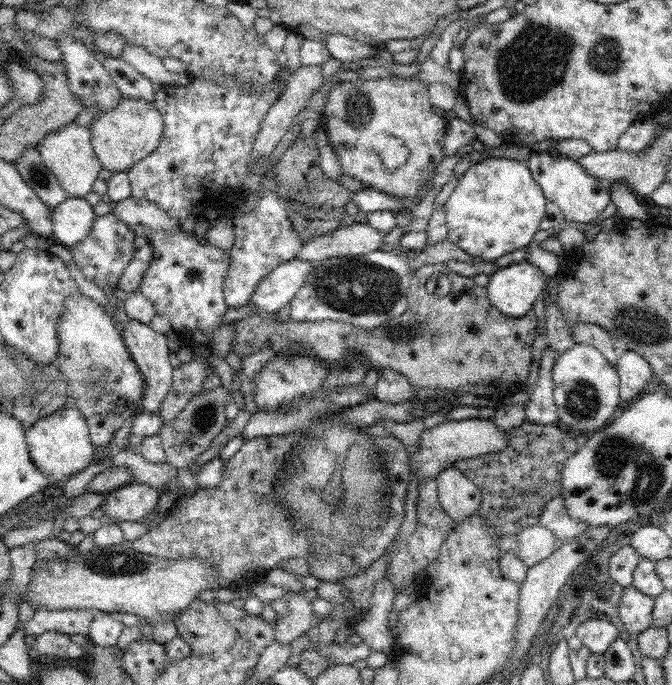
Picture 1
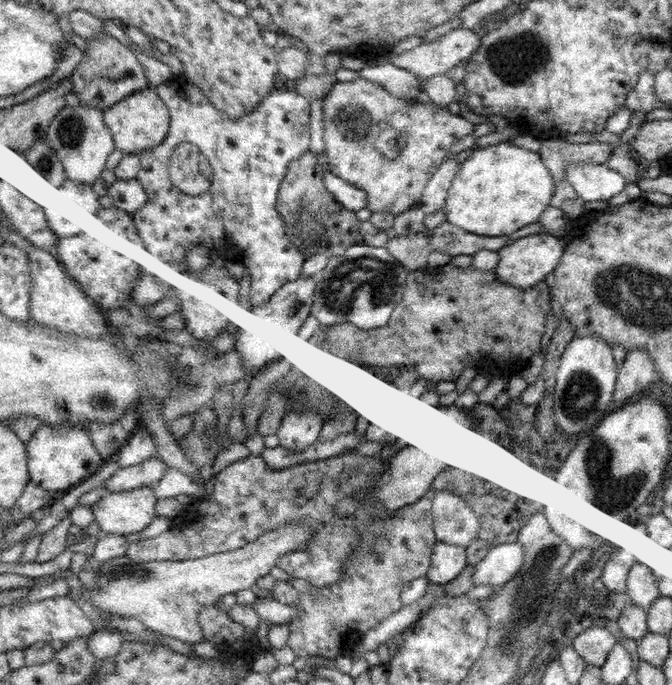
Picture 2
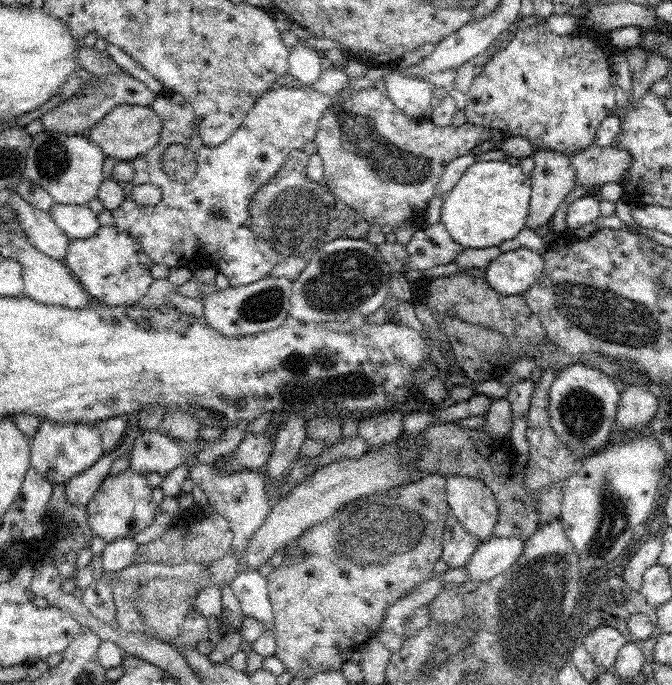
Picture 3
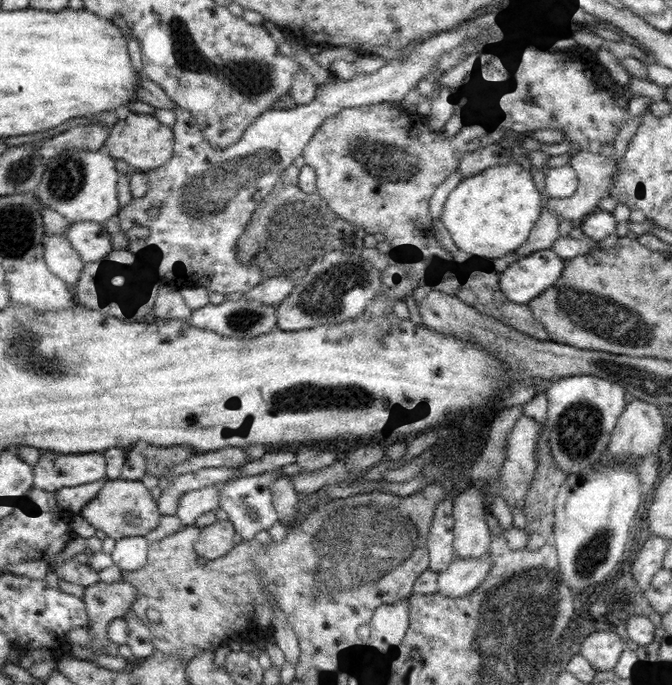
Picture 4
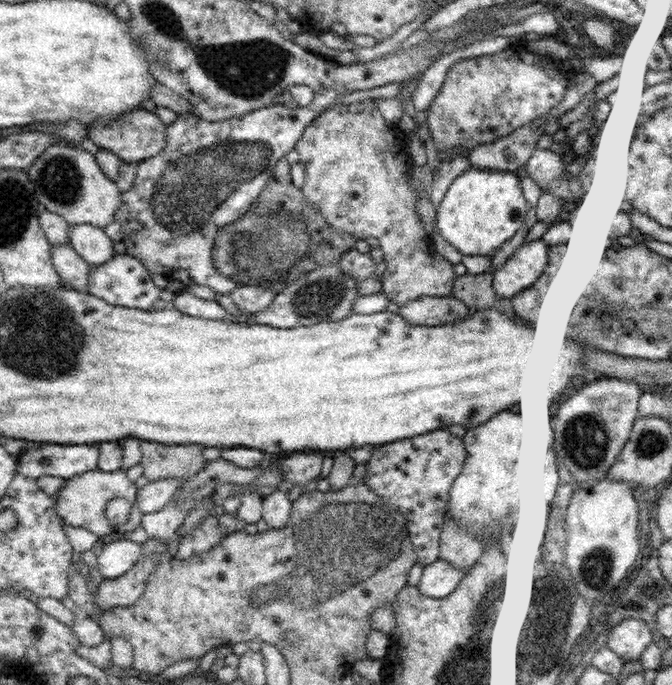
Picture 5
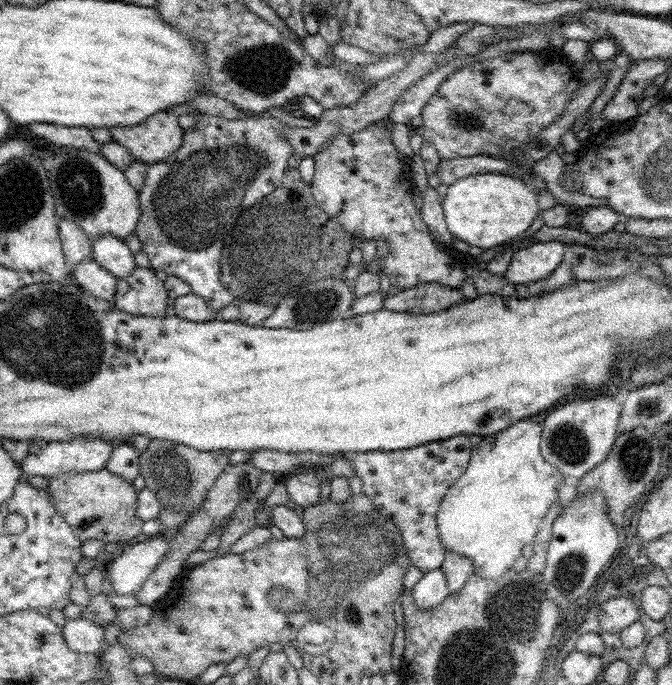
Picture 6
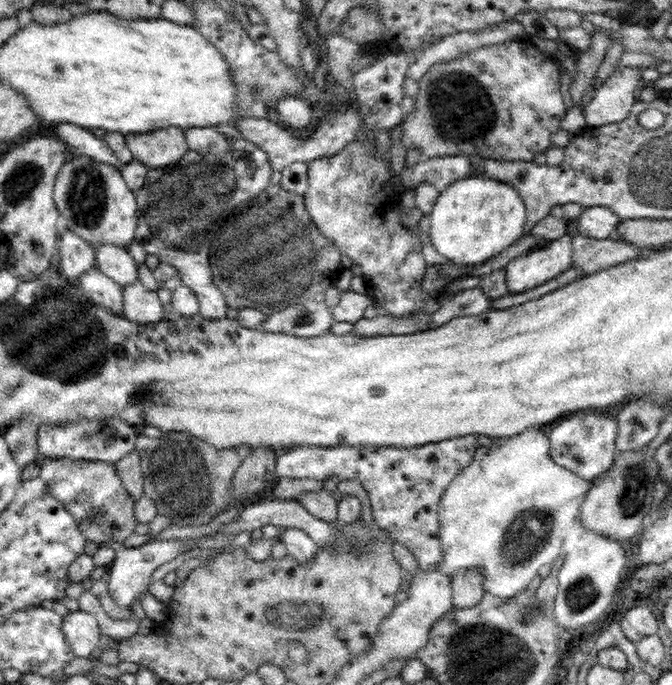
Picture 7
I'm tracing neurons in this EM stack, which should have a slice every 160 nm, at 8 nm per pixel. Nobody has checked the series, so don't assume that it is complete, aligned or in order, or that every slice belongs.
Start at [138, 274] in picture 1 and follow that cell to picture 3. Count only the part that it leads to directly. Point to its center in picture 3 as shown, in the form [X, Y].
[203, 223]

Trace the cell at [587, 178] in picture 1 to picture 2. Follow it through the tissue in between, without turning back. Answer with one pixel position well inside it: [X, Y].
[592, 182]

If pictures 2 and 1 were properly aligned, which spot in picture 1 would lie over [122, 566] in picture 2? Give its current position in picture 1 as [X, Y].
[124, 560]

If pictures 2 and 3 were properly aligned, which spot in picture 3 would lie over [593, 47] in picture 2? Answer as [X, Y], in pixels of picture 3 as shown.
[587, 59]

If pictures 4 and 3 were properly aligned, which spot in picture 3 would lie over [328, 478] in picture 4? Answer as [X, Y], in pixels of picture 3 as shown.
[329, 470]

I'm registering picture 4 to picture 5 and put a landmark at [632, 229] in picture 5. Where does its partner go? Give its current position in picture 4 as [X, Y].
[619, 234]

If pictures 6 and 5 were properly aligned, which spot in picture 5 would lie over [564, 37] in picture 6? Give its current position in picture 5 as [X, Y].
[540, 32]

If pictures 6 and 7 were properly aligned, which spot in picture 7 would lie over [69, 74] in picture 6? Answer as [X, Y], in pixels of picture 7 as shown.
[85, 79]

